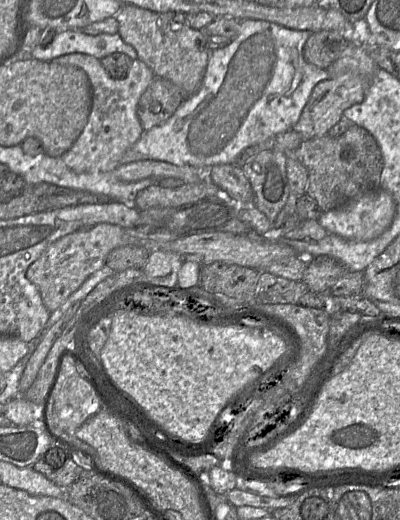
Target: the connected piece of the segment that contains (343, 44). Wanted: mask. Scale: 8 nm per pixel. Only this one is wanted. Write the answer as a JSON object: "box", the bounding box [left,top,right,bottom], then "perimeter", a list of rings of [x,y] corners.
{"box":[303,31,349,70],"perimeter":[[[317,31],[310,34],[303,54],[308,63],[327,70],[348,46],[349,42],[337,31]]]}

